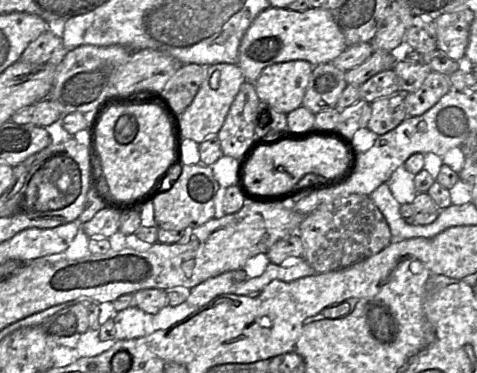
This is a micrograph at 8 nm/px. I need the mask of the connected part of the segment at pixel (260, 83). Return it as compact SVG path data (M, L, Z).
M306 60L267 66L254 83L260 101L285 114L299 108L302 106L313 67Z

